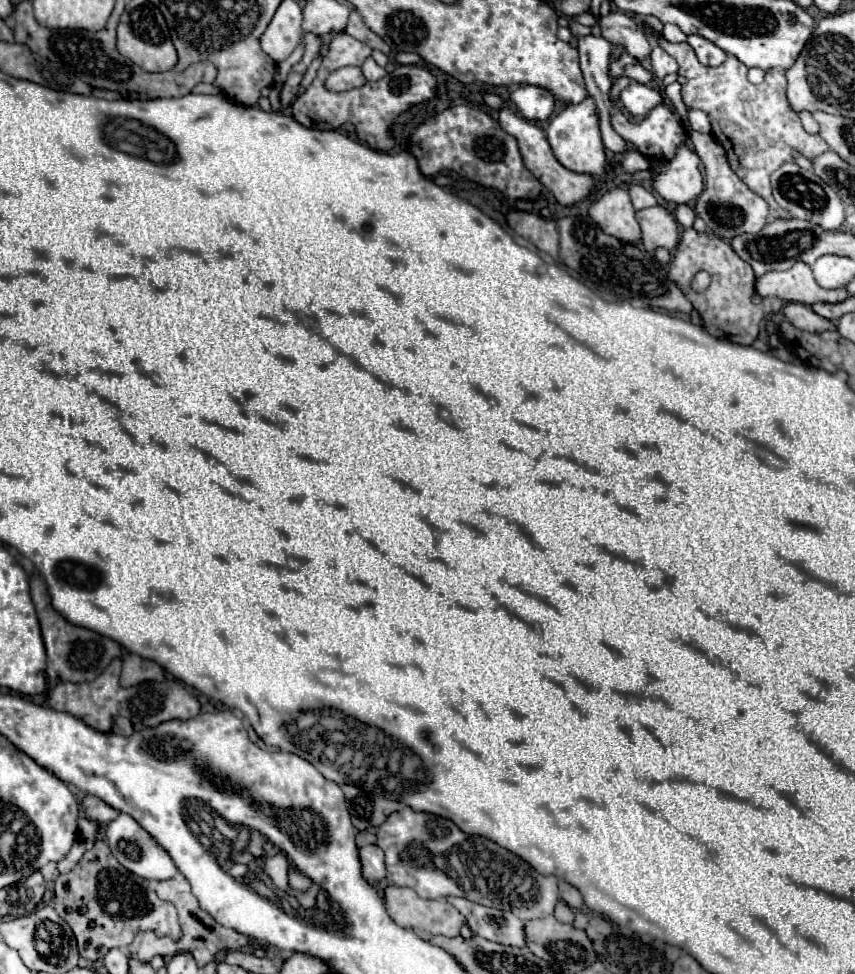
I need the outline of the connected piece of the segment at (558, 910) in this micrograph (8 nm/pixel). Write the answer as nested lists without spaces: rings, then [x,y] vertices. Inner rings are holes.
[[[557,902],[553,916],[555,916],[557,920],[561,920],[561,922],[573,922],[573,916],[575,916],[575,914],[573,914],[573,910],[571,910],[565,902]]]

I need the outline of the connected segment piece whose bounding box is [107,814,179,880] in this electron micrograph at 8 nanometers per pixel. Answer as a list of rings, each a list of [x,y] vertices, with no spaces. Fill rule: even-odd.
[[[119,814],[115,820],[107,824],[107,842],[113,852],[113,856],[119,860],[121,866],[131,870],[133,874],[149,880],[169,880],[173,878],[179,870],[175,868],[171,856],[149,836],[129,814]]]

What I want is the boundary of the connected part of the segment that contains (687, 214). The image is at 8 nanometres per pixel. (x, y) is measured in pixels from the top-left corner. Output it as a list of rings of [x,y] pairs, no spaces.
[[[681,204],[681,206],[677,206],[675,218],[677,218],[677,222],[679,222],[683,228],[691,228],[693,222],[695,222],[695,212],[693,212],[687,204]]]

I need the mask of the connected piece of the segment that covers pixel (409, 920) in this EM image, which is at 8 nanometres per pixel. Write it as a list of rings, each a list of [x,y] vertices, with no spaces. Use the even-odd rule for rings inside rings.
[[[387,886],[383,898],[385,898],[387,914],[399,926],[411,928],[423,938],[429,938],[429,936],[459,936],[461,926],[465,924],[465,916],[461,916],[461,912],[457,912],[445,898],[425,900],[425,898],[419,898],[417,892],[413,892],[411,888],[399,888],[399,886]]]

